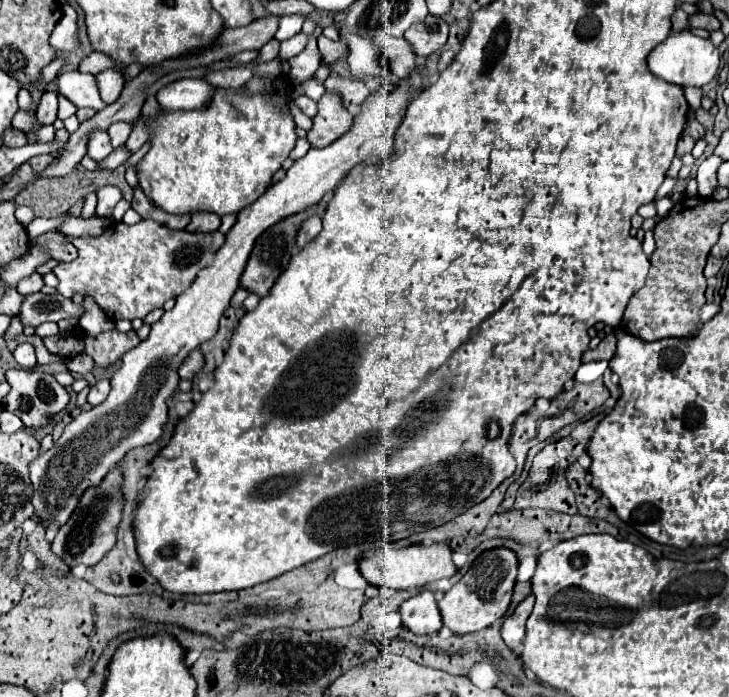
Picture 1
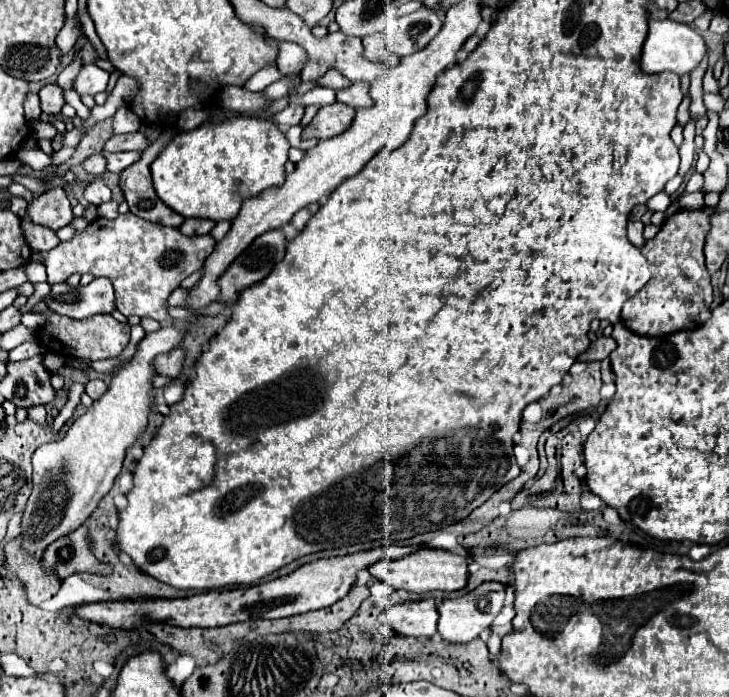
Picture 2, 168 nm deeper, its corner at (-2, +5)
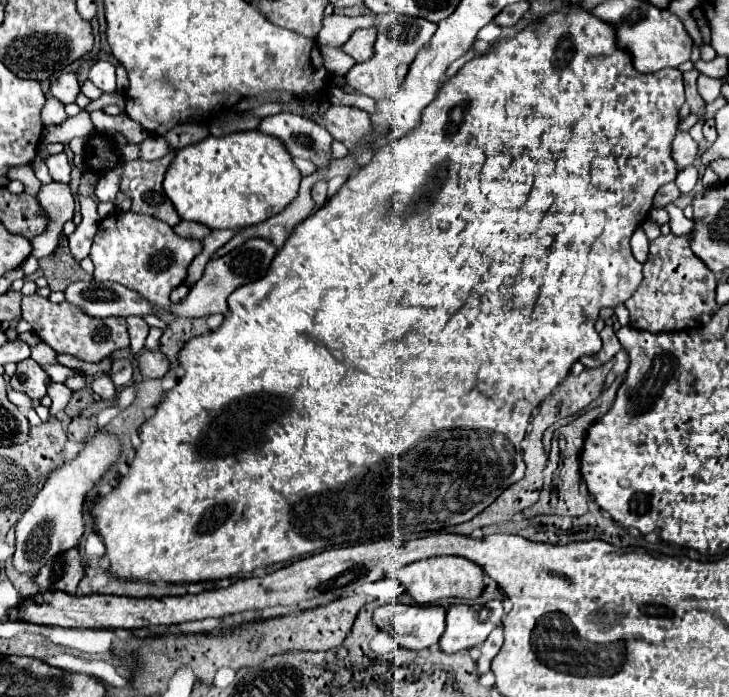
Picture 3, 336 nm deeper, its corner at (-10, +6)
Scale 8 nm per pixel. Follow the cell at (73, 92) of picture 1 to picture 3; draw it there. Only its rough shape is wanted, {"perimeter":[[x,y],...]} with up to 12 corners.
{"perimeter":[[98,60],[88,78],[102,90],[116,90],[116,68]]}

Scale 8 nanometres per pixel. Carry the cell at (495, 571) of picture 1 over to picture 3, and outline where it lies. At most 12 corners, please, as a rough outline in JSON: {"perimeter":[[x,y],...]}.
{"perimeter":[[452,604],[440,648],[458,652],[482,644],[504,608],[474,612]]}

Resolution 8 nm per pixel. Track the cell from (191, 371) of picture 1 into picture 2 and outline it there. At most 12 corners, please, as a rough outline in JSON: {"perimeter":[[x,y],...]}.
{"perimeter":[[172,349],[154,359],[154,371],[178,377],[184,351]]}

